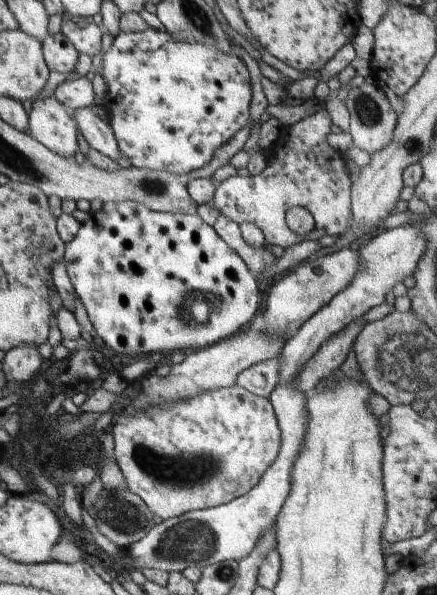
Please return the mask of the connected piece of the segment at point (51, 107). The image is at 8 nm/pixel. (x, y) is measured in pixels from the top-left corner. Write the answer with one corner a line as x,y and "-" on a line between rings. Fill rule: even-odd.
54,96
35,100
28,115
29,133
47,149
61,157
74,157
79,151
78,125
69,108

